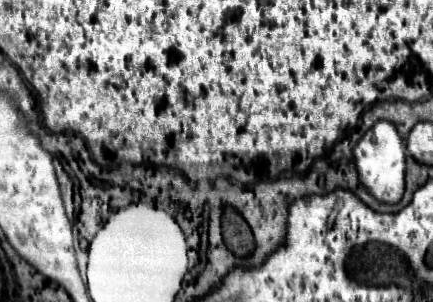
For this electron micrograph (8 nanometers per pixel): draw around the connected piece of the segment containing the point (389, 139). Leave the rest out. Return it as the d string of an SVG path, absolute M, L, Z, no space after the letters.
M376 122L354 146L354 164L360 184L378 200L386 204L398 204L404 194L404 168L406 168L406 142L398 136L392 122Z

